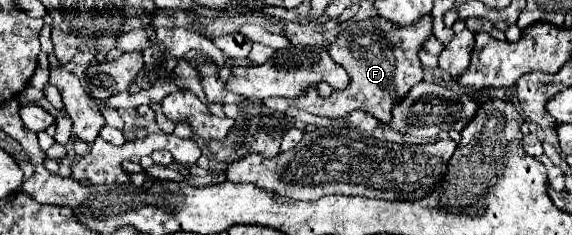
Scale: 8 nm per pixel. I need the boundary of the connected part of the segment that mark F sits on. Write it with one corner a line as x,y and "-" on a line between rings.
368,17
362,21
346,21
342,23
342,31
330,43
330,57
342,65
350,75
350,87
332,93
330,97
322,99
310,89
306,95
298,99
284,99
284,97
268,97
264,99
270,107
296,107
320,117
346,117
346,113
354,109
362,109
372,113
380,123
390,121
390,111
396,101
400,101
414,83
420,83
424,73
420,67
418,53
422,51
424,43
432,33
434,17
420,17
416,25
392,25
392,21
384,21
384,17

